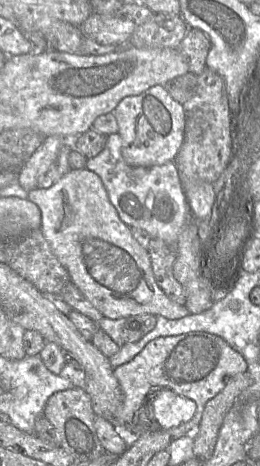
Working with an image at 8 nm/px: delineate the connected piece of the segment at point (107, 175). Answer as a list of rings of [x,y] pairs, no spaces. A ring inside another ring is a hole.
[[[118,133],[107,136],[103,150],[86,160],[86,169],[97,174],[117,211],[128,227],[145,230],[151,237],[176,243],[183,227],[190,221],[189,209],[174,161],[150,167],[128,165],[121,154],[122,139]]]

